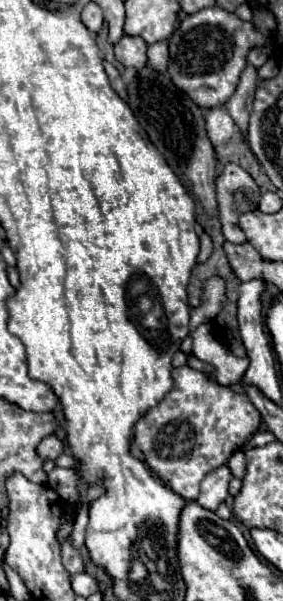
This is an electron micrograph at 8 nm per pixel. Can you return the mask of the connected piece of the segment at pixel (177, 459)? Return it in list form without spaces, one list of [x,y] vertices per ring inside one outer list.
[[[189,365],[175,367],[171,375],[173,389],[135,425],[135,443],[145,463],[169,489],[185,499],[195,499],[201,479],[227,463],[229,455],[251,439],[259,429],[261,415],[247,397],[209,381]]]

